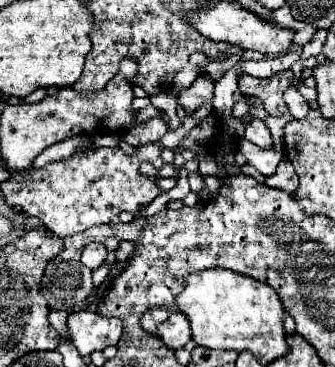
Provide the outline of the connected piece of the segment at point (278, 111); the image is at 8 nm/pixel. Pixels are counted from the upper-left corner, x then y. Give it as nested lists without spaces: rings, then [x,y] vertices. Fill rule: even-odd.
[[[282,71],[282,73],[276,73],[268,79],[256,79],[256,77],[250,77],[250,75],[244,75],[240,77],[240,83],[258,83],[256,89],[254,89],[254,95],[258,95],[266,107],[266,113],[272,115],[272,117],[282,117],[284,115],[284,99],[282,99],[282,93],[286,89],[286,83],[292,81],[292,71]]]

